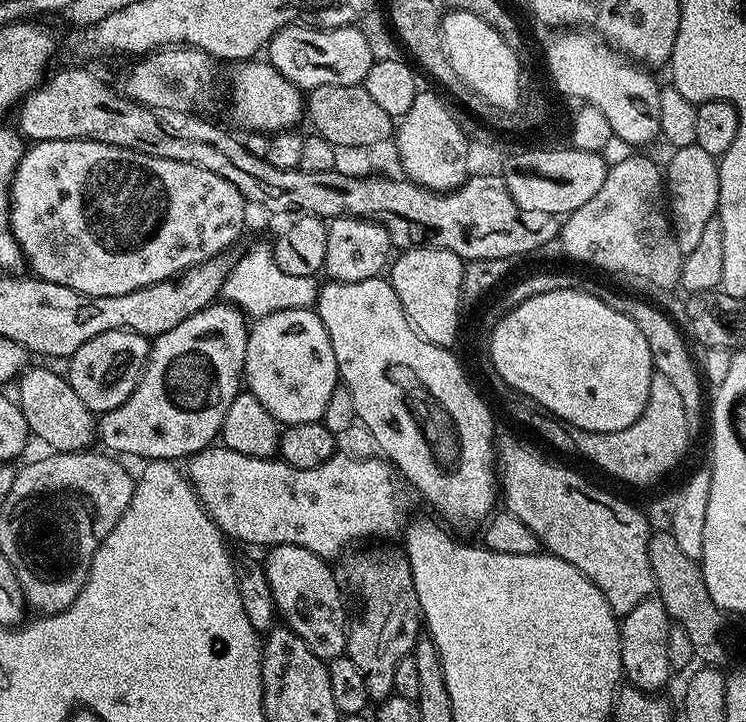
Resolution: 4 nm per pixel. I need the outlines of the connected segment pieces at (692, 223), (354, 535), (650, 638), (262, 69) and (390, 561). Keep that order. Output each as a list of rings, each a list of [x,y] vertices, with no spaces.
[[[695,144],[679,147],[674,154],[668,168],[666,166],[666,190],[672,194],[668,201],[668,216],[676,245],[681,255],[685,256],[698,246],[703,227],[717,213],[718,205],[712,200],[712,171],[718,166],[706,150]]]
[[[213,446],[187,457],[187,464],[186,475],[196,492],[197,500],[225,537],[231,539],[233,536],[248,544],[268,544],[267,546],[297,544],[319,556],[333,558],[332,556],[339,557],[345,550],[351,549],[352,540],[392,536],[396,531],[397,535],[402,528],[400,496],[396,493],[398,476],[391,463],[383,458],[355,460],[352,456],[337,454],[314,470],[298,470],[279,458],[244,456],[238,450]]]
[[[649,598],[638,602],[630,614],[620,620],[620,645],[622,646],[623,679],[629,685],[649,694],[659,693],[660,688],[668,684],[668,679],[674,675],[670,662],[670,646],[668,639],[674,624],[669,619],[666,606],[659,598]]]
[[[253,58],[243,62],[236,62],[232,68],[232,105],[228,112],[232,115],[232,120],[240,128],[245,128],[248,132],[264,132],[271,134],[274,132],[286,132],[297,127],[299,120],[303,121],[306,116],[306,100],[302,95],[301,89],[291,84],[274,65],[265,62],[260,58]]]
[[[403,547],[368,548],[365,552],[355,552],[348,554],[353,556],[345,555],[339,561],[341,564],[337,563],[334,568],[350,613],[346,655],[352,659],[354,666],[358,666],[358,670],[362,670],[369,701],[383,702],[393,695],[394,670],[398,670],[398,662],[412,655],[421,635],[420,603]]]

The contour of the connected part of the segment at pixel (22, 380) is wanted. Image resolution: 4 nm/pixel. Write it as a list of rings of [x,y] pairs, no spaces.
[[[25,367],[18,377],[20,397],[18,403],[26,418],[26,426],[33,437],[45,444],[53,453],[82,452],[97,443],[97,417],[87,408],[71,388],[70,381],[48,368]]]

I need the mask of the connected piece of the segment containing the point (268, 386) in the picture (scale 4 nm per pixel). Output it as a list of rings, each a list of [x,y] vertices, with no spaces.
[[[287,308],[259,317],[248,334],[242,380],[247,391],[252,392],[254,398],[266,406],[266,410],[270,410],[277,424],[287,426],[323,421],[326,402],[330,402],[330,394],[334,394],[338,387],[338,373],[334,346],[330,346],[330,334],[326,334],[326,326],[320,315],[312,308]]]

